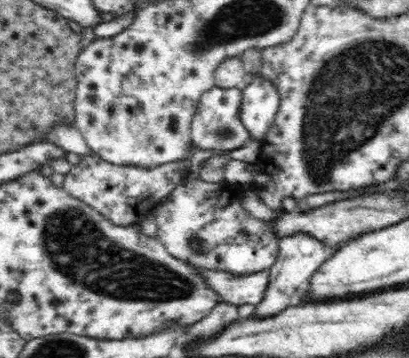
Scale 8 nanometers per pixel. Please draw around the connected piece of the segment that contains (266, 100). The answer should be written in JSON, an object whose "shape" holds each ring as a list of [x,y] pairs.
{"shape":[[[260,75],[241,90],[243,97],[238,112],[239,120],[249,131],[252,140],[262,141],[279,110],[279,91],[270,80]]]}

